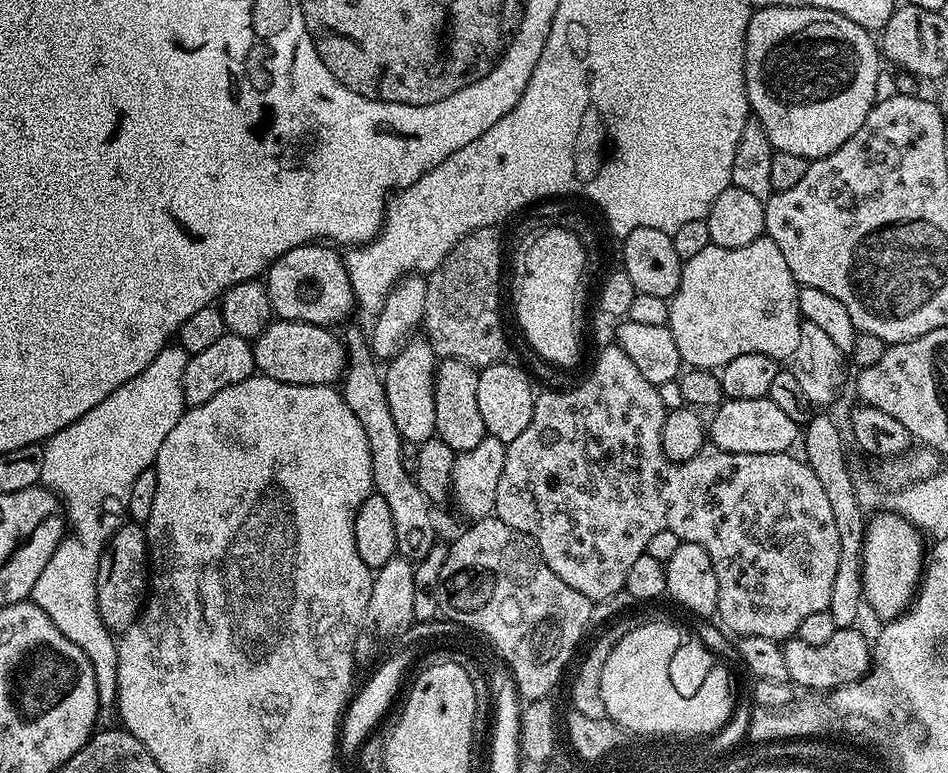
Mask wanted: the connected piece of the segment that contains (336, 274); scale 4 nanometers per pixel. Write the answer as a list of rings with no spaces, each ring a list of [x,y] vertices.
[[[324,242],[303,244],[286,250],[268,267],[266,283],[273,313],[281,320],[336,326],[352,312],[358,303],[352,288],[350,274],[344,265],[344,256],[335,247]]]

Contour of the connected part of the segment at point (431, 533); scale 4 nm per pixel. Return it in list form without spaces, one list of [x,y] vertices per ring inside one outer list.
[[[348,328],[342,332],[342,339],[346,349],[346,367],[342,377],[342,395],[346,406],[354,410],[354,418],[358,418],[363,432],[366,434],[366,442],[370,446],[370,470],[372,471],[372,487],[375,495],[386,498],[386,503],[390,506],[390,515],[394,518],[394,542],[396,543],[396,556],[409,562],[415,562],[426,558],[430,550],[438,542],[436,536],[436,520],[432,517],[433,505],[422,494],[418,486],[415,475],[410,471],[410,465],[402,462],[402,442],[398,426],[394,423],[394,417],[390,415],[390,402],[386,402],[386,390],[384,389],[384,378],[381,365],[376,356],[373,355],[369,344],[369,337],[363,332],[360,333],[356,328]]]

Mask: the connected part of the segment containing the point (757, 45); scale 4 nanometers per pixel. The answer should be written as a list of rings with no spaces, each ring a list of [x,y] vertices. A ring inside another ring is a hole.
[[[758,8],[748,17],[748,29],[745,38],[745,90],[748,92],[748,107],[751,115],[760,120],[765,128],[773,149],[786,154],[798,154],[809,162],[821,160],[826,154],[838,150],[846,138],[858,131],[858,126],[866,122],[866,114],[870,114],[872,105],[878,99],[876,87],[880,84],[880,64],[882,53],[874,39],[873,33],[867,28],[850,22],[850,18],[842,18],[842,14],[834,14],[834,10],[818,10],[817,8]]]

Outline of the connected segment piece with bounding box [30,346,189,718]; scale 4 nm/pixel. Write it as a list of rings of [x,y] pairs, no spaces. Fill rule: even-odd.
[[[179,346],[163,348],[142,370],[142,374],[134,374],[130,382],[118,386],[114,394],[107,396],[94,410],[86,410],[82,418],[70,422],[62,430],[58,430],[43,445],[44,461],[40,484],[48,491],[56,493],[70,527],[60,541],[59,546],[50,554],[50,562],[46,562],[46,570],[38,574],[38,582],[32,587],[31,603],[37,604],[74,646],[78,646],[90,658],[94,666],[94,678],[98,682],[98,702],[100,716],[106,718],[116,708],[116,646],[113,633],[102,622],[98,614],[96,601],[96,579],[98,578],[98,562],[108,539],[126,523],[130,490],[134,480],[147,468],[155,465],[158,450],[162,450],[162,442],[166,442],[166,434],[178,426],[178,418],[186,411],[182,394],[182,374],[186,374],[188,352]]]

